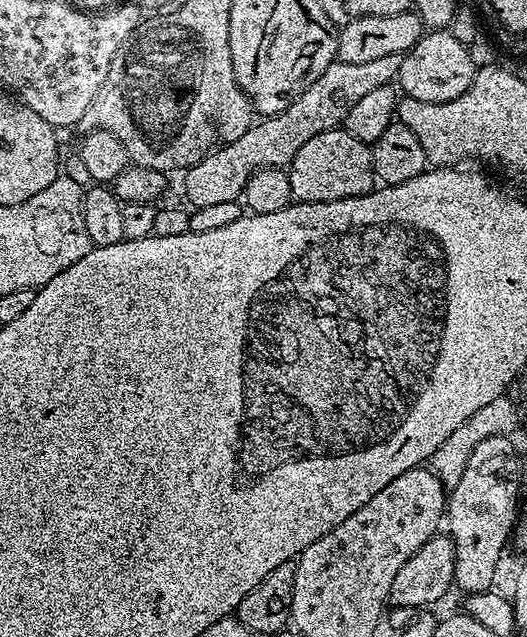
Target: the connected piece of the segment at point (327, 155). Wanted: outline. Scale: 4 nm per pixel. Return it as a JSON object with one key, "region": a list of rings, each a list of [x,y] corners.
{"region":[[[345,128],[326,130],[321,132],[321,136],[313,136],[313,140],[309,140],[309,144],[303,145],[301,152],[293,156],[289,173],[295,198],[300,202],[332,202],[338,198],[370,194],[373,189],[373,154],[368,143],[357,140],[357,136],[353,136]]]}

